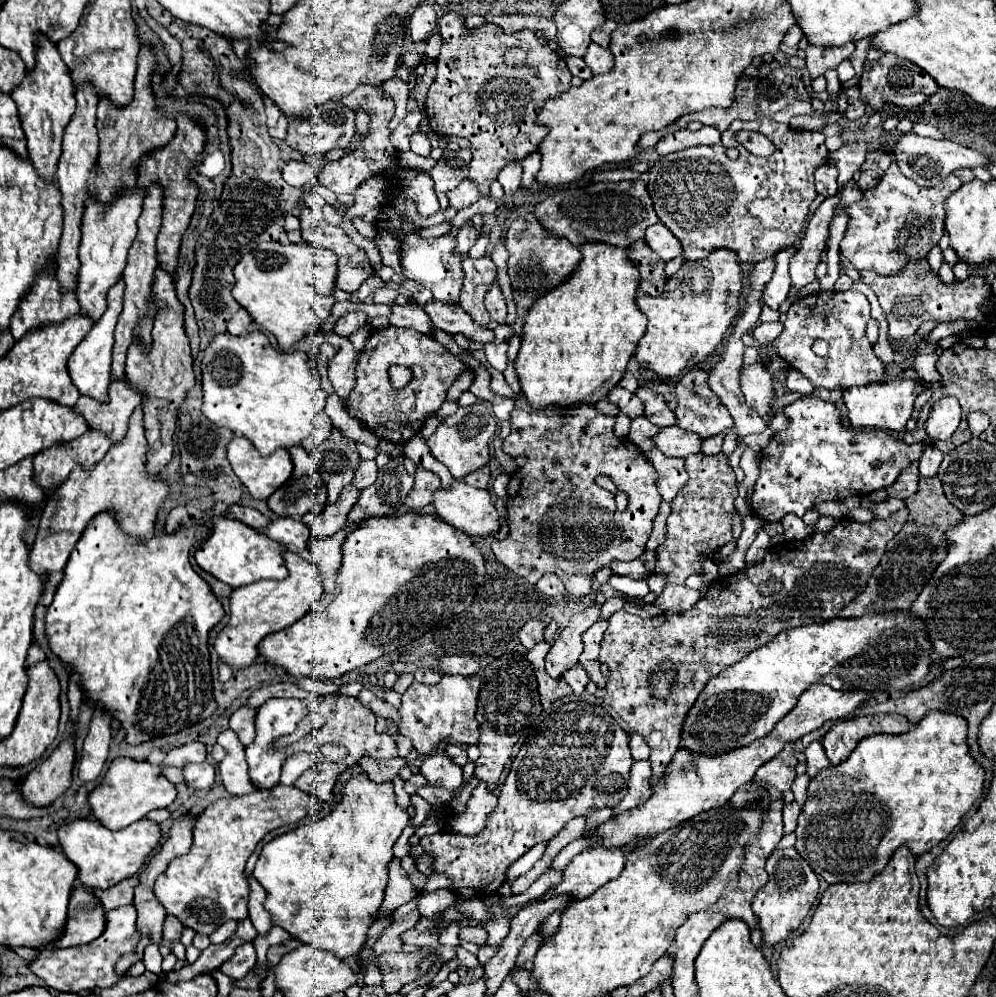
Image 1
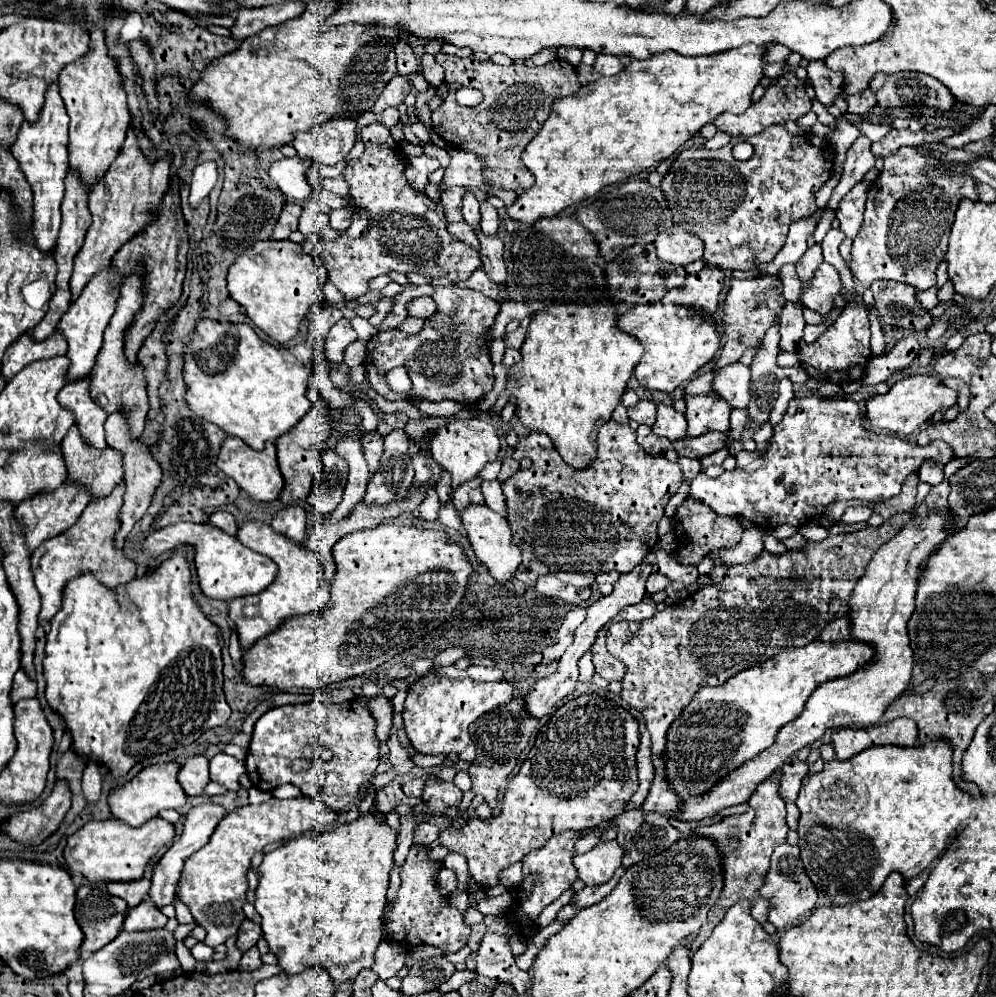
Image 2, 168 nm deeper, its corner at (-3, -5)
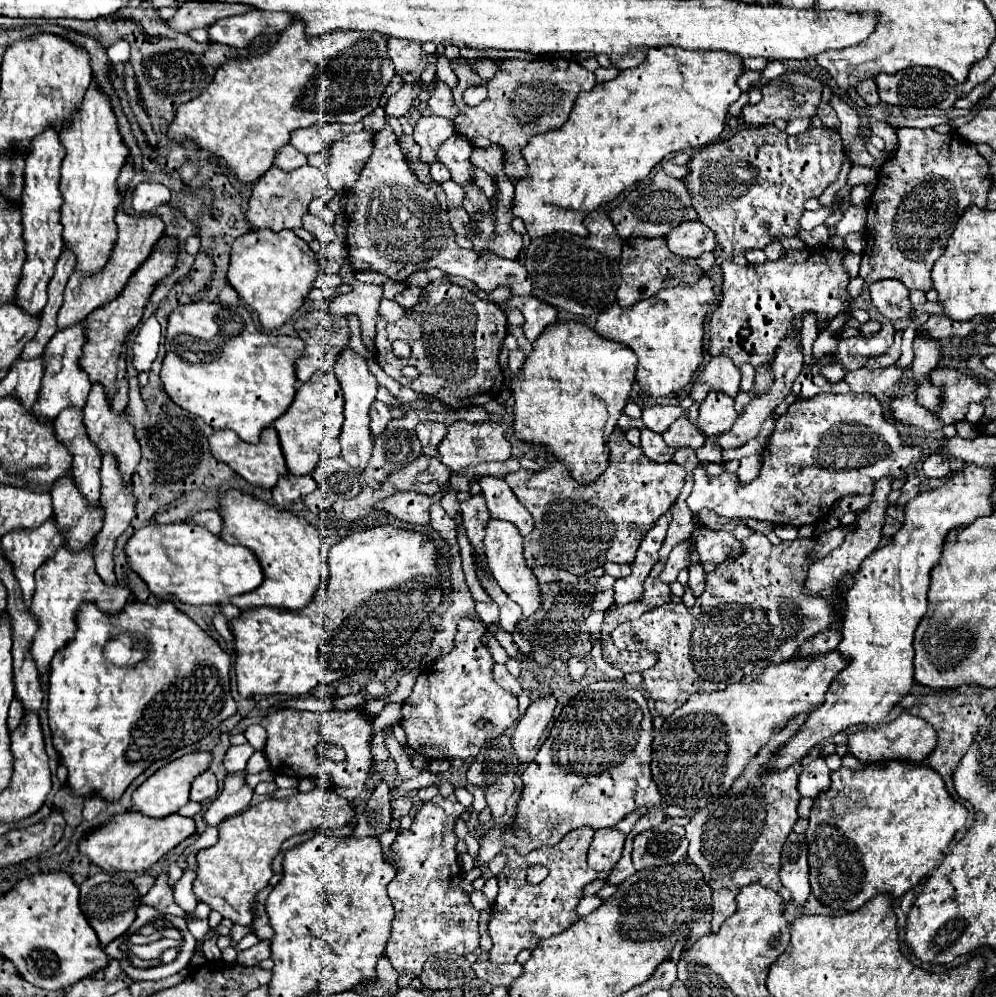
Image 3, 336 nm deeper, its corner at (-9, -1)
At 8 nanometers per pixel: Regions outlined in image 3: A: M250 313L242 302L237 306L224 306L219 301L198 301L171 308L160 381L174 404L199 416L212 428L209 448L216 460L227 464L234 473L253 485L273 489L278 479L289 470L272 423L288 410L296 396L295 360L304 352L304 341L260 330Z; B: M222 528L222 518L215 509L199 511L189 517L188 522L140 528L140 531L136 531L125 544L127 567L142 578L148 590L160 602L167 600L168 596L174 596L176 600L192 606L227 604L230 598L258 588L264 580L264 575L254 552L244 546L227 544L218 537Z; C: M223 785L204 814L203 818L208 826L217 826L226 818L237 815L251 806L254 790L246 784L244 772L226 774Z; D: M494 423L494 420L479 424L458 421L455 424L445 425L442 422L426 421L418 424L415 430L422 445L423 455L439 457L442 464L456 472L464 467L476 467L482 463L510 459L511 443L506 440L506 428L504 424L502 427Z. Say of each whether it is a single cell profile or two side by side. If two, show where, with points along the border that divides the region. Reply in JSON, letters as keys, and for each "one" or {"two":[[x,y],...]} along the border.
{"A":{"two":[[271,425],[260,433],[255,443],[243,441],[228,428],[213,431]]},"B":{"two":[[188,522],[196,523],[218,535]]},"C":"one","D":{"two":[[447,425],[445,436],[437,445],[436,450],[439,456]]}}

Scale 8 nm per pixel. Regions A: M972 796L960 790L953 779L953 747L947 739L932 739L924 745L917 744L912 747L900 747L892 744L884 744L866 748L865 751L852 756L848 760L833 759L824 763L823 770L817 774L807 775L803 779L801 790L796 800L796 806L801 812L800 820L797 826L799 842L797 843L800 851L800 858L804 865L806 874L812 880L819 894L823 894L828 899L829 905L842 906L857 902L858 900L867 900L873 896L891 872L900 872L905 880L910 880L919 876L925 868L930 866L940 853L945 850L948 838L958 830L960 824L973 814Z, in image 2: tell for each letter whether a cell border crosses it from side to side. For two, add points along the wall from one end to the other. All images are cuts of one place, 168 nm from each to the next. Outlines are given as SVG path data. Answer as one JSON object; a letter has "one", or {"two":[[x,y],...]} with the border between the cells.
{"A":"one"}

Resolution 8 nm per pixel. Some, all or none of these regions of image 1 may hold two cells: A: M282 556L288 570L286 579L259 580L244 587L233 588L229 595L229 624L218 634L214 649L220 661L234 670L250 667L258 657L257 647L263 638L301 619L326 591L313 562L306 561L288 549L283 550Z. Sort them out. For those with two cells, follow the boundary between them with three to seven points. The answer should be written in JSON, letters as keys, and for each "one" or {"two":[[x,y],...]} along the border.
{"A":"one"}

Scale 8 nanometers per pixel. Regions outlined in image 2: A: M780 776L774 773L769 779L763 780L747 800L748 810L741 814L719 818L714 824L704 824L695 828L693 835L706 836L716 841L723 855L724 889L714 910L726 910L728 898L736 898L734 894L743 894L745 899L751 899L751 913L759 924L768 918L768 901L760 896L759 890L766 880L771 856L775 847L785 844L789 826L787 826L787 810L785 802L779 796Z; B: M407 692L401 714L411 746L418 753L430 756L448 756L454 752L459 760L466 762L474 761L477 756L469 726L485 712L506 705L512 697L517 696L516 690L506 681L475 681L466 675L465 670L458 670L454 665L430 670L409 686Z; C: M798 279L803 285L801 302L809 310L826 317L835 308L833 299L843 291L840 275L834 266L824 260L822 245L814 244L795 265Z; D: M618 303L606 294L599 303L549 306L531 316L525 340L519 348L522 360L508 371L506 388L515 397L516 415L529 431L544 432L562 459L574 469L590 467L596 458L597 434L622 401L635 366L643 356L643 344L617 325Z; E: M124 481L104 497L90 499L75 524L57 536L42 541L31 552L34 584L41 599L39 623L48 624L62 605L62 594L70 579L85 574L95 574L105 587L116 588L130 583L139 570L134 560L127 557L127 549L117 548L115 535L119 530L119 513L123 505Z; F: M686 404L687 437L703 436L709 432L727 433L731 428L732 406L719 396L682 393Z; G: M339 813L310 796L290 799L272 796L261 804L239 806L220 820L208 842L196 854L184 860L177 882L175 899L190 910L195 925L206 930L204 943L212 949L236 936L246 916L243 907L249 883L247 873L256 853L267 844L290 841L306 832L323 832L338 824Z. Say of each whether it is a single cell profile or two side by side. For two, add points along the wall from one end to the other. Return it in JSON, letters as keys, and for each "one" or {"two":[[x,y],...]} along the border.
{"A":"one","B":"one","C":{"two":[[825,261],[815,270],[813,277],[804,288]]},"D":"one","E":"one","F":"one","G":"one"}

